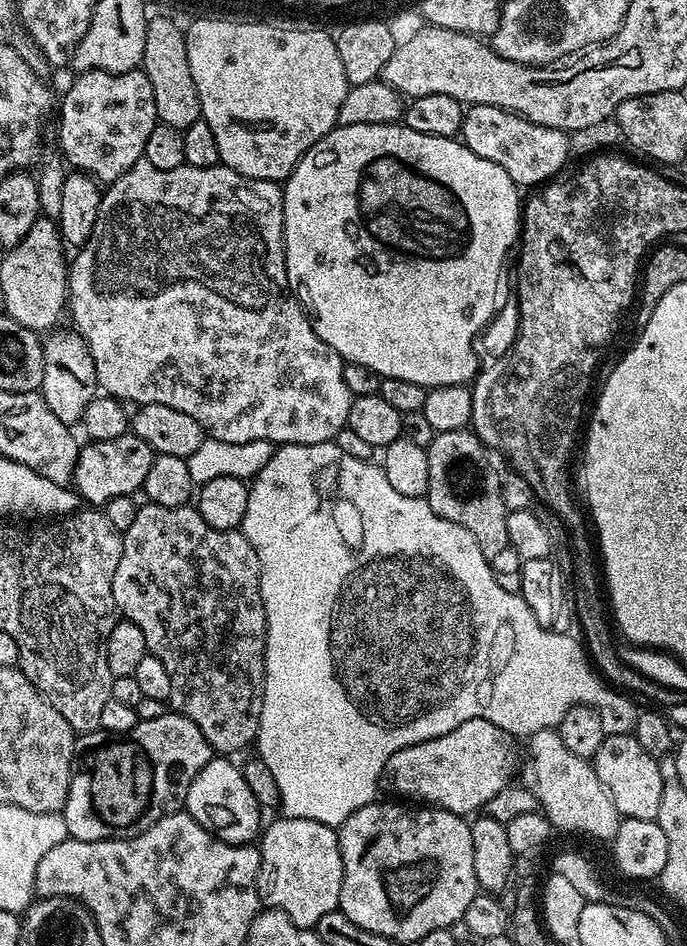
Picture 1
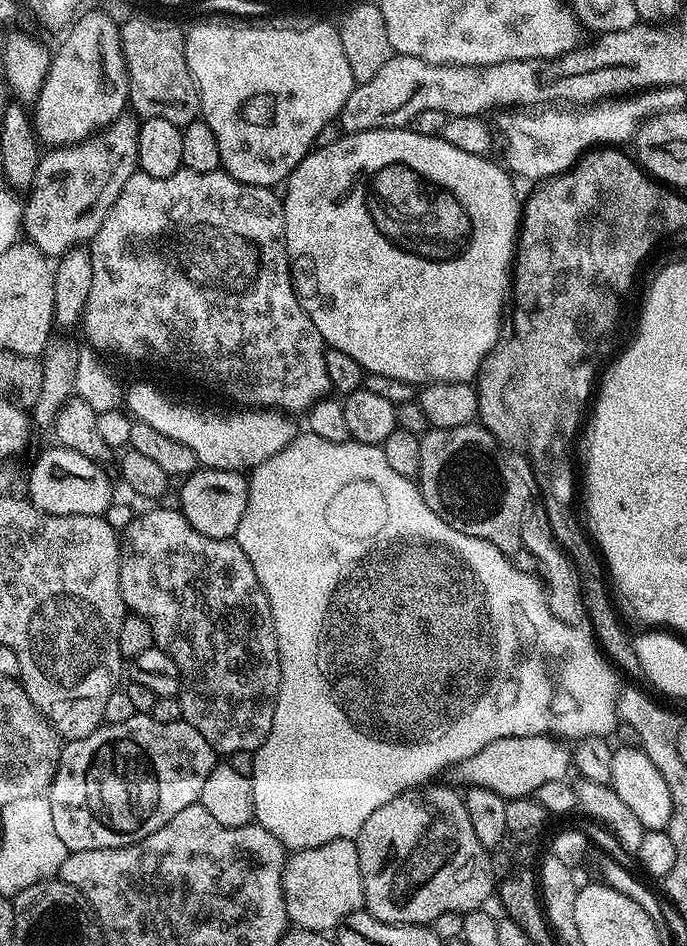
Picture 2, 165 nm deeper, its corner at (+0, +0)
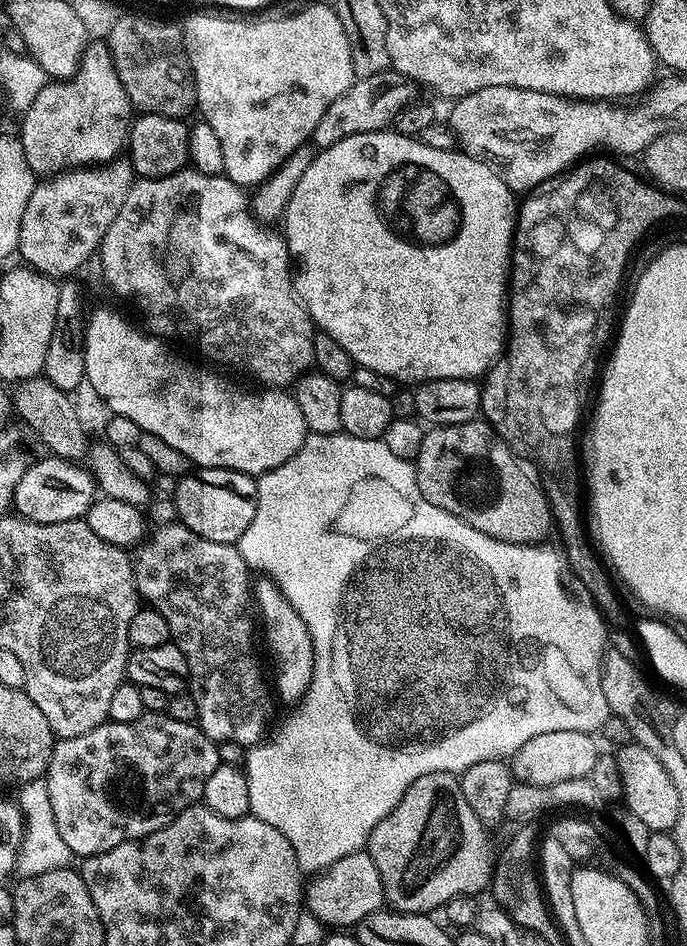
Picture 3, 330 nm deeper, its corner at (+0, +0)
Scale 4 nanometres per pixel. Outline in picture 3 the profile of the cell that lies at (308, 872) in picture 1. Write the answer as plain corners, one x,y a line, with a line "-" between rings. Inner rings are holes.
361,850
346,858
338,858
338,862
324,869
313,880
316,881
309,883
306,888
306,908
329,929
351,929
385,907
382,878
367,851

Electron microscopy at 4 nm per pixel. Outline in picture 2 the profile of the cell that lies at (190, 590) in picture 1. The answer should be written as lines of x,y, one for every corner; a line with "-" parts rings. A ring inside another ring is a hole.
152,506
149,512
140,512
136,514
132,521
129,522
128,526
123,529
122,532
122,543
120,546
120,589
122,590
122,598
124,599
124,607
129,613
141,616
150,624
153,630
153,638
155,643
159,647
164,649
166,654
170,654
170,658
174,658
174,662
178,666
180,671
180,704
181,714
185,722
190,726
194,726
202,734
202,738
206,738
206,742
210,742
210,746
216,751
217,754
231,754
233,752
250,752
255,753
256,749
261,748
264,744
264,739
270,734
270,726
272,725
272,719
274,718
274,706
276,705
276,691
280,685
280,655
276,649
276,631
272,625
272,611
268,605
268,596
264,592
264,587
258,582
258,574
254,574
254,566
250,566
250,558
242,550
242,546
237,544
235,539
229,538
227,540
219,540
218,538
212,538
206,534
202,534
199,530
192,525
187,517
184,516
183,512
180,511
179,507
172,506
172,508
156,508
160,506

